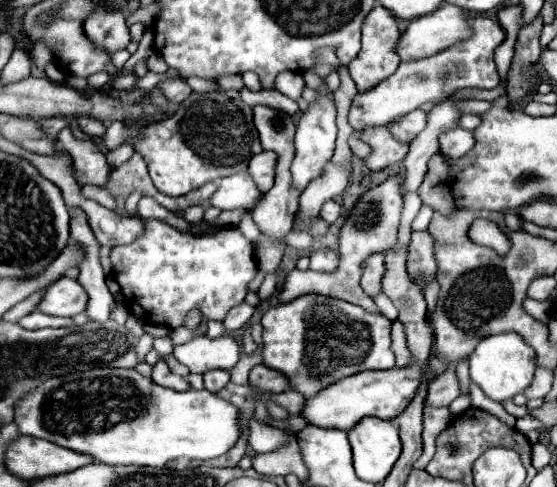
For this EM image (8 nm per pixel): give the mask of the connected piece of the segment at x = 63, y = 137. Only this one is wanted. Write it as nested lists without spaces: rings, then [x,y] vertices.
[[[64,127],[58,133],[58,143],[74,159],[78,185],[106,185],[108,183],[110,167],[106,163],[104,153],[98,149],[94,139],[80,141],[72,135],[70,127]]]

